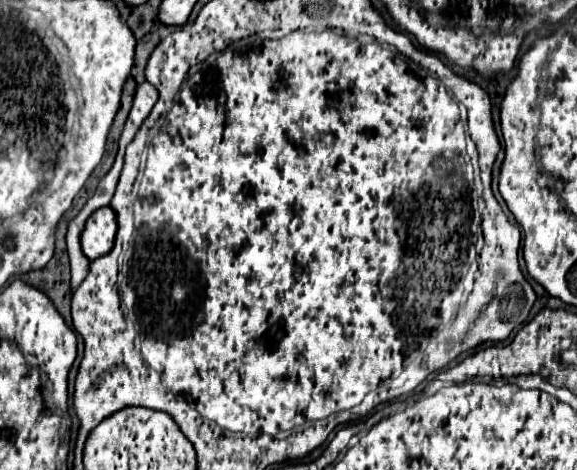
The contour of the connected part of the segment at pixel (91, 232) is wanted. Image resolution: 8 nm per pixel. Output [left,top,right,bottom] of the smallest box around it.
[81,207,117,261]

